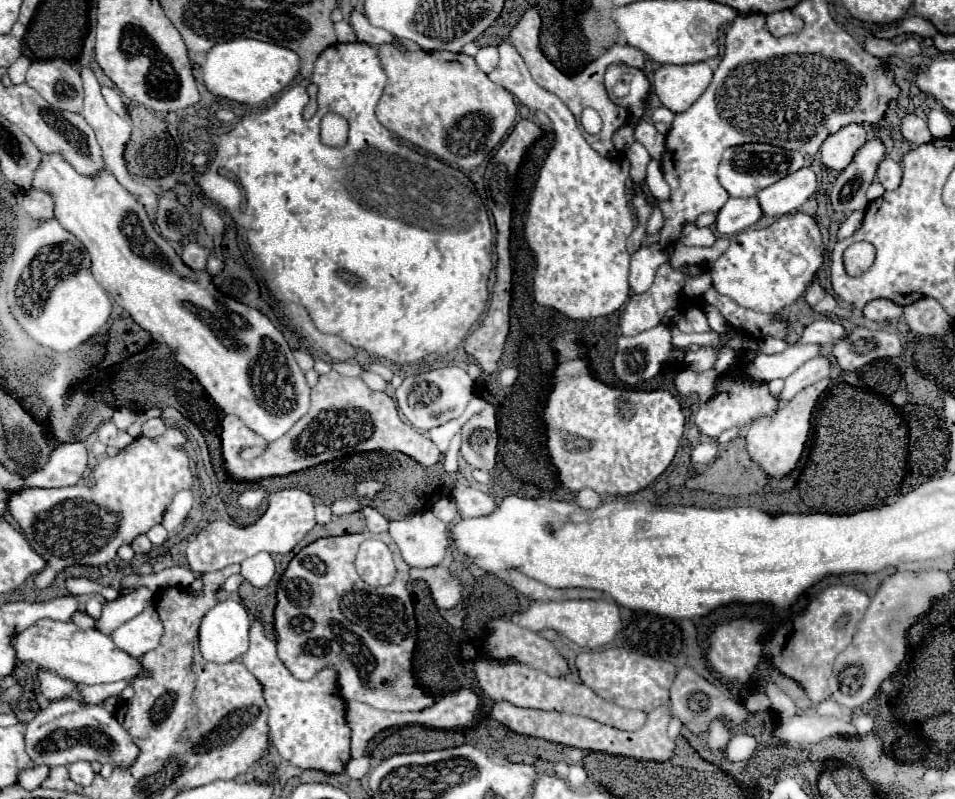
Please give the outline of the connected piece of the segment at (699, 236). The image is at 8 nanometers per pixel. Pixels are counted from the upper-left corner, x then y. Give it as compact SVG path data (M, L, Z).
M687 224L683 228L681 242L685 246L711 246L715 242L715 234L711 228L697 228L695 224Z

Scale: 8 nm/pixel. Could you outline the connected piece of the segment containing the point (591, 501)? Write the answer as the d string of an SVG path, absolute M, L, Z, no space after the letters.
M583 488L583 490L577 492L575 502L577 502L581 508L593 510L593 508L597 508L597 506L601 504L601 496L599 496L595 490L591 490L591 488Z

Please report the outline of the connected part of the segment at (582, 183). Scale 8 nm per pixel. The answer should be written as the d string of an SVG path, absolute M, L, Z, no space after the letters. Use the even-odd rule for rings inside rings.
M509 42L499 44L499 54L501 54L501 62L489 74L489 80L509 90L513 96L519 98L521 104L533 110L543 110L551 118L553 132L555 132L553 148L549 150L539 170L539 178L537 178L537 184L535 184L535 190L529 202L528 217L525 222L525 238L537 262L535 278L533 278L535 300L541 306L557 310L573 320L591 320L591 318L607 316L619 310L629 300L629 280L627 280L629 278L629 254L627 254L625 244L627 244L629 234L635 228L635 220L633 220L635 216L629 210L625 186L627 186L631 164L627 158L609 160L601 156L599 152L595 152L581 136L581 130L577 128L577 122L573 114L569 112L569 108L557 96L543 90L531 78L523 58Z

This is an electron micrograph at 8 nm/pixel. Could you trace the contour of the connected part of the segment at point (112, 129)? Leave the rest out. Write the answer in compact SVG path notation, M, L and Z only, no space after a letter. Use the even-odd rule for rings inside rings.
M79 68L79 74L81 74L81 80L83 80L83 90L85 90L85 98L83 98L83 110L81 110L81 116L89 122L89 126L95 130L95 136L97 136L97 142L101 146L101 152L103 152L103 160L105 160L105 166L117 176L117 180L129 188L133 194L141 194L141 188L131 180L127 168L125 168L125 160L123 160L123 150L125 150L125 144L131 136L131 122L127 118L121 118L119 114L115 114L103 100L101 96L101 88L99 88L99 82L95 78L95 74L89 70L89 68Z

